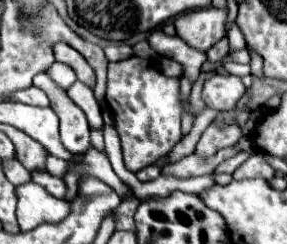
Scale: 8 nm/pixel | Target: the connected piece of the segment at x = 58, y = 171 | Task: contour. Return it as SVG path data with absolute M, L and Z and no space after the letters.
M47 156L47 170L49 170L49 174L63 178L63 174L67 172L67 168L69 168L69 164L65 160L59 160L55 156Z

